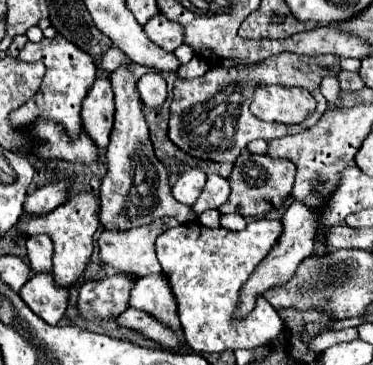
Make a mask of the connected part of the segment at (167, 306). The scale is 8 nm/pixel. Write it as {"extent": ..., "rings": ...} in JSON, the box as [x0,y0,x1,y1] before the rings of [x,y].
{"extent":[130,273,184,339],"rings":[[[162,273],[146,275],[136,281],[130,295],[130,307],[142,309],[144,313],[158,319],[162,325],[170,327],[180,339],[184,339],[184,329],[178,317],[178,303],[168,279]]]}

